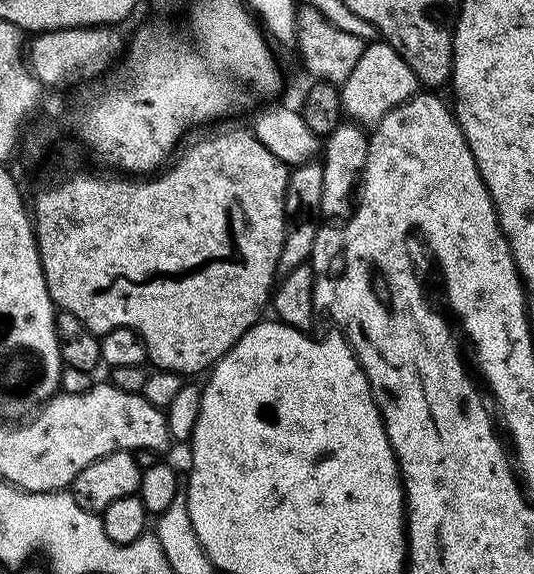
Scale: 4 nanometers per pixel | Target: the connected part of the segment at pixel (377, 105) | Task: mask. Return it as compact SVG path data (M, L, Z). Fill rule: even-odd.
M374 40L365 45L360 61L350 76L339 87L341 111L357 125L366 128L375 126L393 108L407 102L417 93L419 82L397 50L383 40Z

